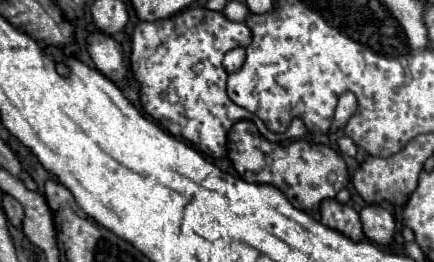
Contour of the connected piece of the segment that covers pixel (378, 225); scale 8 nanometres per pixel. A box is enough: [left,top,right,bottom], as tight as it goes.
[361,206,395,246]

